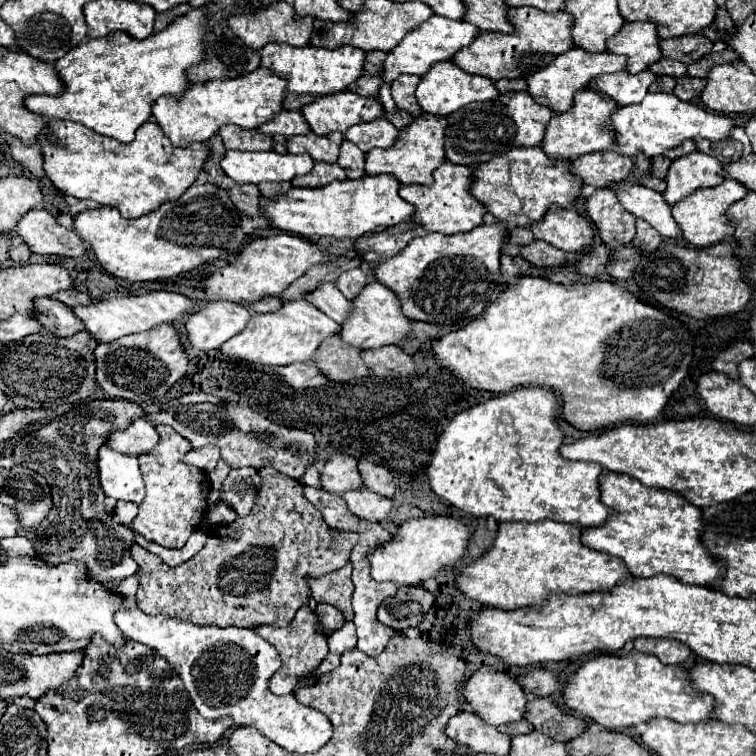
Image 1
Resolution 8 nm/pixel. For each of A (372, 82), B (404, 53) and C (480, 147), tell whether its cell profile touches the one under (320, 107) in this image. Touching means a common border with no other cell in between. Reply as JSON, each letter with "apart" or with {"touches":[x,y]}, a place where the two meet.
{"A":{"touches":[362,95]},"B":{"touches":[381,104]},"C":"apart"}

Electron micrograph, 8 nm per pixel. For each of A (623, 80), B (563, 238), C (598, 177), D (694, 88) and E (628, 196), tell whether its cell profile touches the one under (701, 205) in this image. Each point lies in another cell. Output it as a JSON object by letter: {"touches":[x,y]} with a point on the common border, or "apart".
{"A":"apart","B":"apart","C":"apart","D":"apart","E":{"touches":[675,221]}}

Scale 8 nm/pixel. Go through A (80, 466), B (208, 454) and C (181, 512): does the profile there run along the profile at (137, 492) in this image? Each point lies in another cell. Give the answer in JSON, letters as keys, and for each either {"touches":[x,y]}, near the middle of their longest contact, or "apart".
{"A":{"touches":[97,472]},"B":"apart","C":{"touches":[142,480]}}

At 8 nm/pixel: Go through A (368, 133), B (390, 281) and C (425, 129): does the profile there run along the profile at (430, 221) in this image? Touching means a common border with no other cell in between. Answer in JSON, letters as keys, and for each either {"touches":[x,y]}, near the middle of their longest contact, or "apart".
{"A":"apart","B":{"touches":[453,233]},"C":{"touches":[423,184]}}

